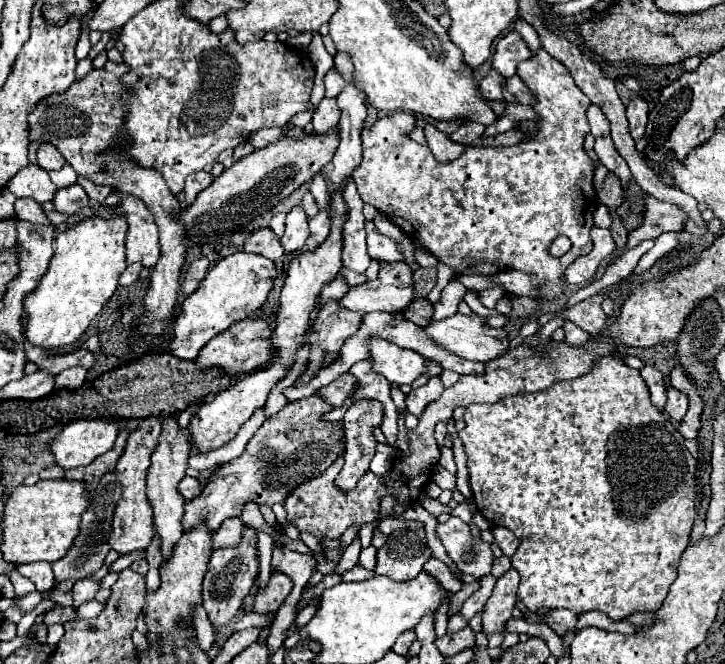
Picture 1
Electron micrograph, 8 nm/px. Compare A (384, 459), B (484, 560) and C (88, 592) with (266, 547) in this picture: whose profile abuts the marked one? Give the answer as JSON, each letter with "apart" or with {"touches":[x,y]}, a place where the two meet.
{"A":"apart","B":"apart","C":"apart"}

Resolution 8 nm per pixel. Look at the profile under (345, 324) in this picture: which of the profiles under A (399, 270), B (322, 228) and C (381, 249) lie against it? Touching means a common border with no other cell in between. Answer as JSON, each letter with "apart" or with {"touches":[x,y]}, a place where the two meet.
{"A":{"touches":[350,310]},"B":"apart","C":"apart"}

